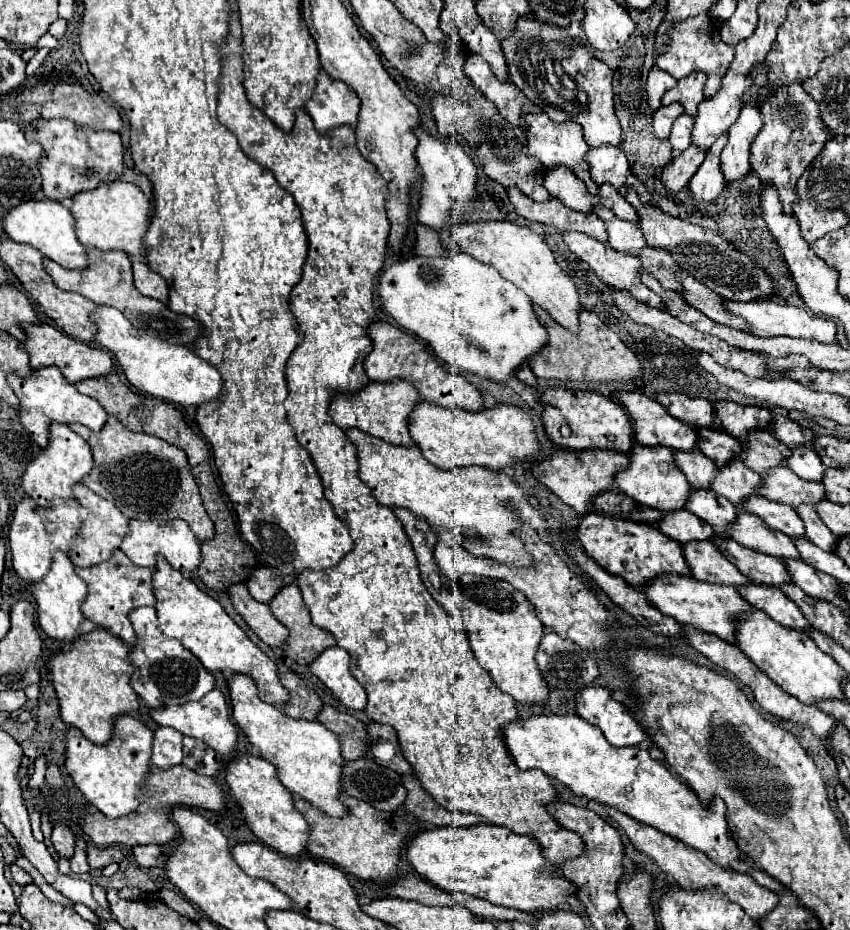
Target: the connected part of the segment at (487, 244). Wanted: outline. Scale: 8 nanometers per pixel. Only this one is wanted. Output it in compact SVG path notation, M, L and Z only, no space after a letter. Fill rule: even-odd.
M473 221L469 225L459 223L453 229L453 235L461 251L469 253L481 263L495 267L503 279L525 291L533 299L533 303L545 309L559 325L571 329L573 333L575 329L579 329L577 315L579 309L583 309L579 303L579 293L569 275L555 263L555 257L543 241L541 233L529 227L519 227L513 221Z

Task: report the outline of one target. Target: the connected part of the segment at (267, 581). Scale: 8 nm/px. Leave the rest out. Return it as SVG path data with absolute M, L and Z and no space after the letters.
M257 567L247 577L245 585L247 585L253 599L257 599L261 603L269 603L271 595L275 595L283 587L283 579L279 573L275 573L269 567L261 567L261 569Z

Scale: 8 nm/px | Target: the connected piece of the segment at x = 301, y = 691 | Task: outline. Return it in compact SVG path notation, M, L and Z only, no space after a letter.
M293 671L279 673L279 679L281 679L281 685L289 691L289 701L281 705L281 711L293 719L313 721L319 713L319 707L323 705L323 701L317 697L317 693L313 689L309 689L305 685L305 681Z

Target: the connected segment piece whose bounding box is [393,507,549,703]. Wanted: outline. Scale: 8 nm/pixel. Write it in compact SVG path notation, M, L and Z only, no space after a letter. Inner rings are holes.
M393 507L393 513L401 521L405 533L413 545L425 587L429 589L429 593L433 595L433 599L439 605L457 607L461 611L471 651L473 651L477 663L483 669L487 669L487 673L491 675L495 685L519 703L547 701L547 695L549 695L547 683L543 681L543 677L535 665L537 645L545 633L545 627L535 617L535 609L531 609L531 605L527 605L525 597L517 589L511 589L511 585L505 581L495 581L495 579L485 579L485 577L475 577L475 575L467 575L459 581L451 579L433 561L437 533L429 527L429 523L423 517L417 517L403 507Z

